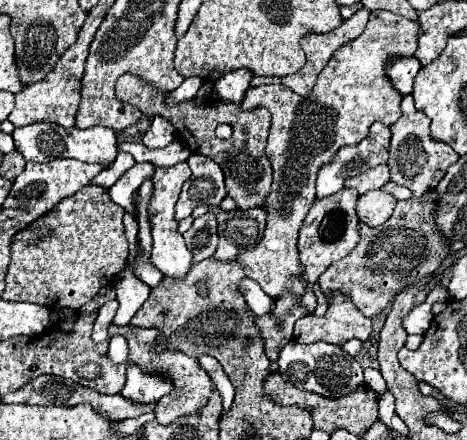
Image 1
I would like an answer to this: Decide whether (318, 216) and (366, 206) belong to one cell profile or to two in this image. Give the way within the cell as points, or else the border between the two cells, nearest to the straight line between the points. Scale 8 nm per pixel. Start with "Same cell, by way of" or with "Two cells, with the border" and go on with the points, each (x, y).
Two cells, with the border (359, 195), (355, 209), (355, 213), (358, 217), (359, 223)

